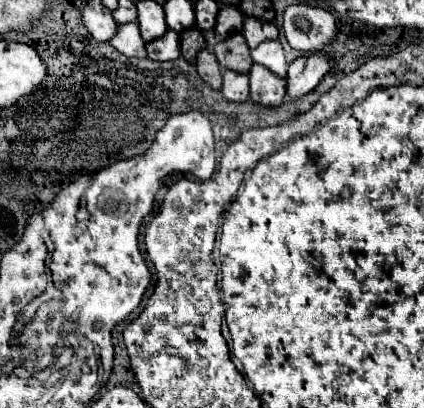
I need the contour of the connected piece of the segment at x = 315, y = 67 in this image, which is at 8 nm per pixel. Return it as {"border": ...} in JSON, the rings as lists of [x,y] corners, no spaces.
{"border":[[[314,54],[314,56],[302,56],[294,60],[288,68],[288,78],[286,78],[286,98],[296,100],[312,92],[322,76],[330,70],[330,62],[324,54]]]}

